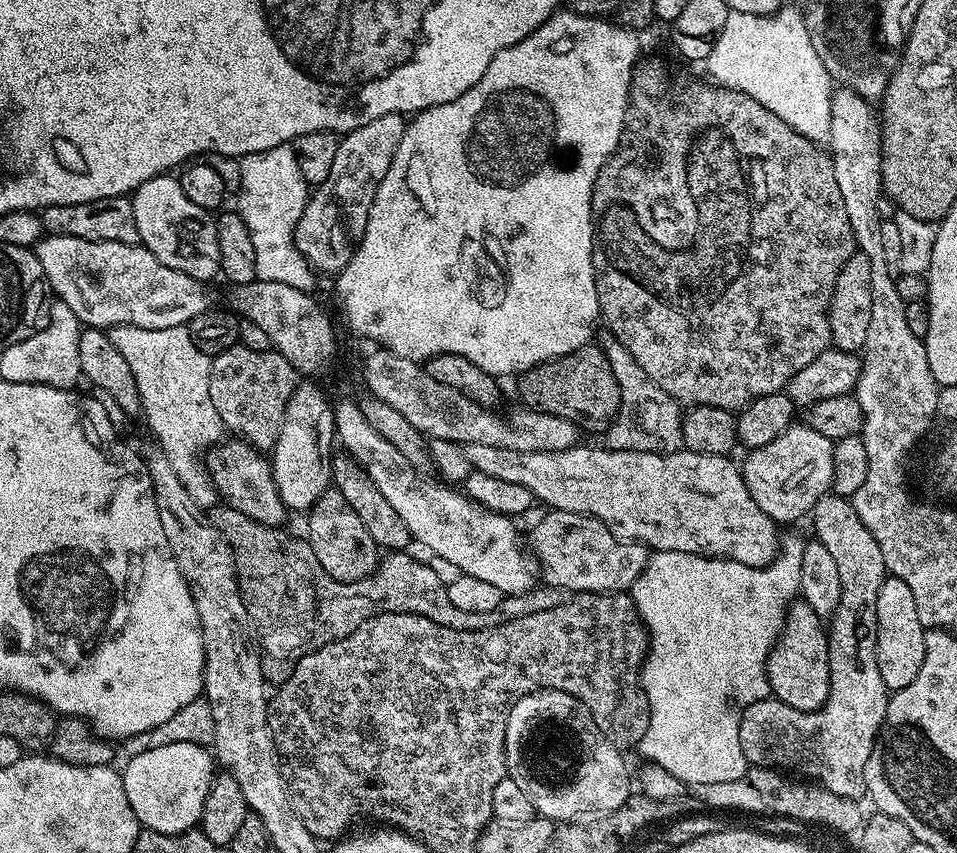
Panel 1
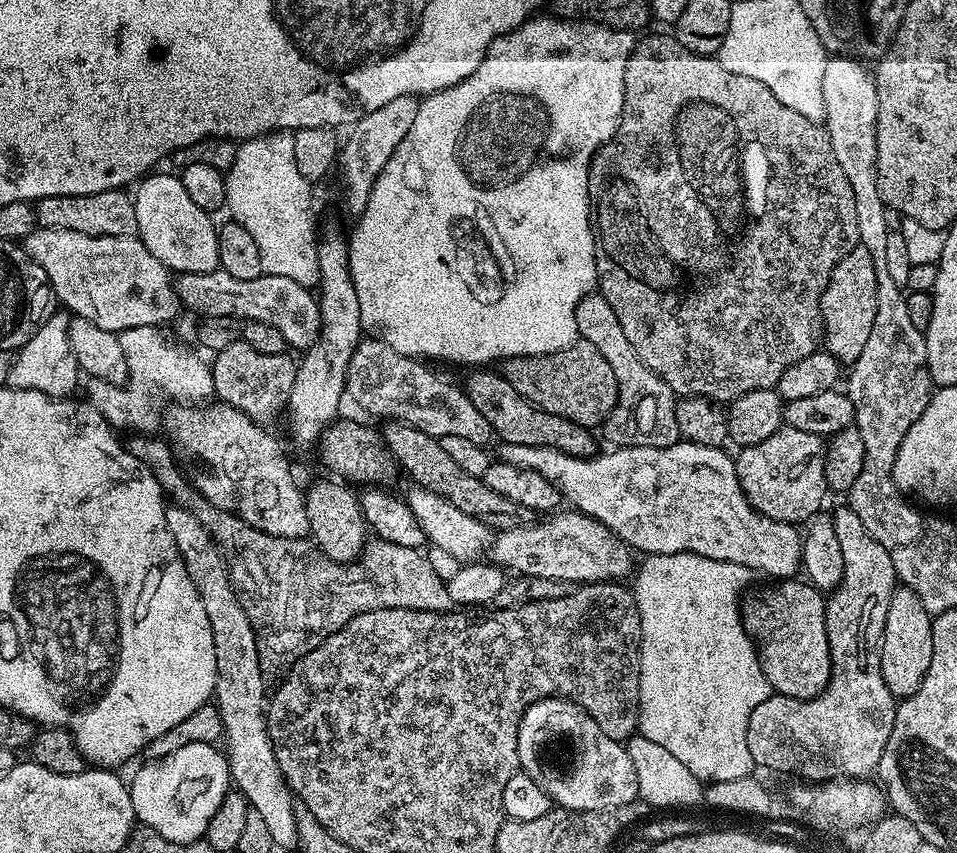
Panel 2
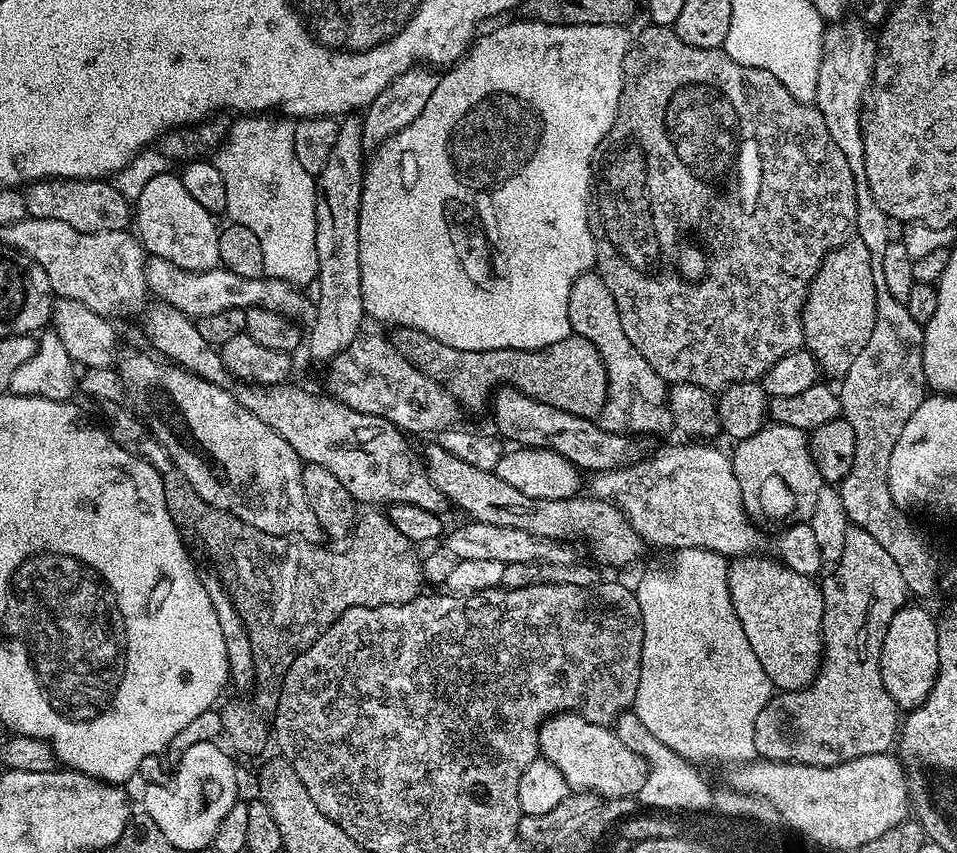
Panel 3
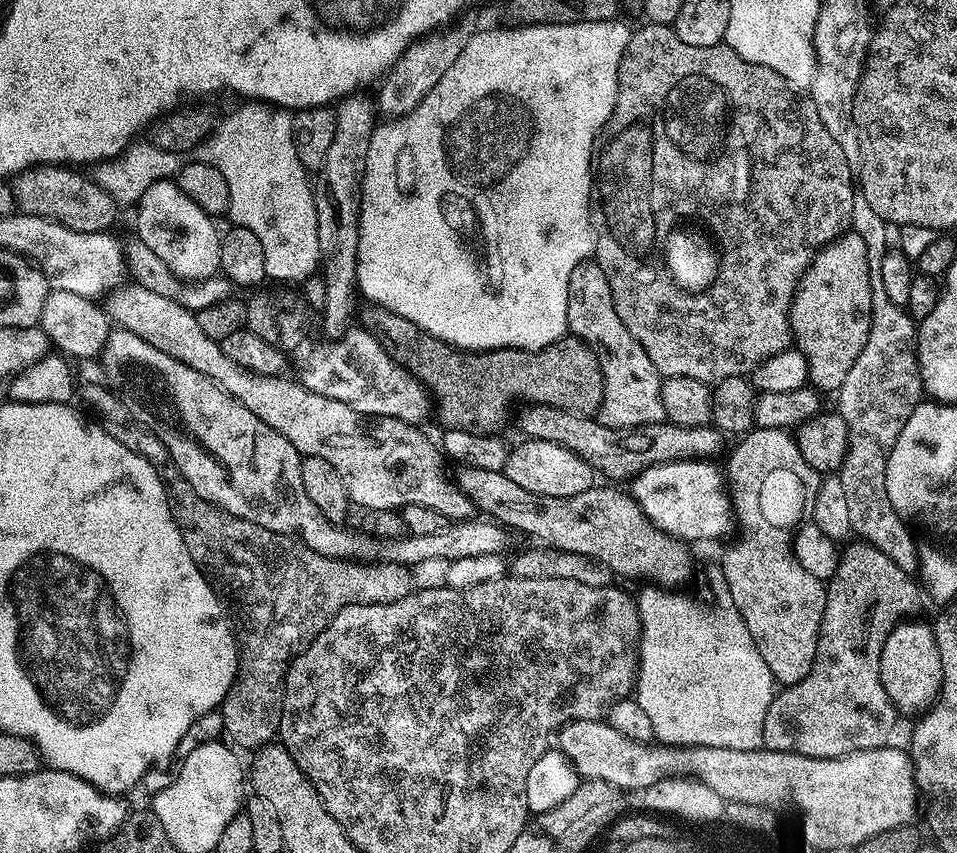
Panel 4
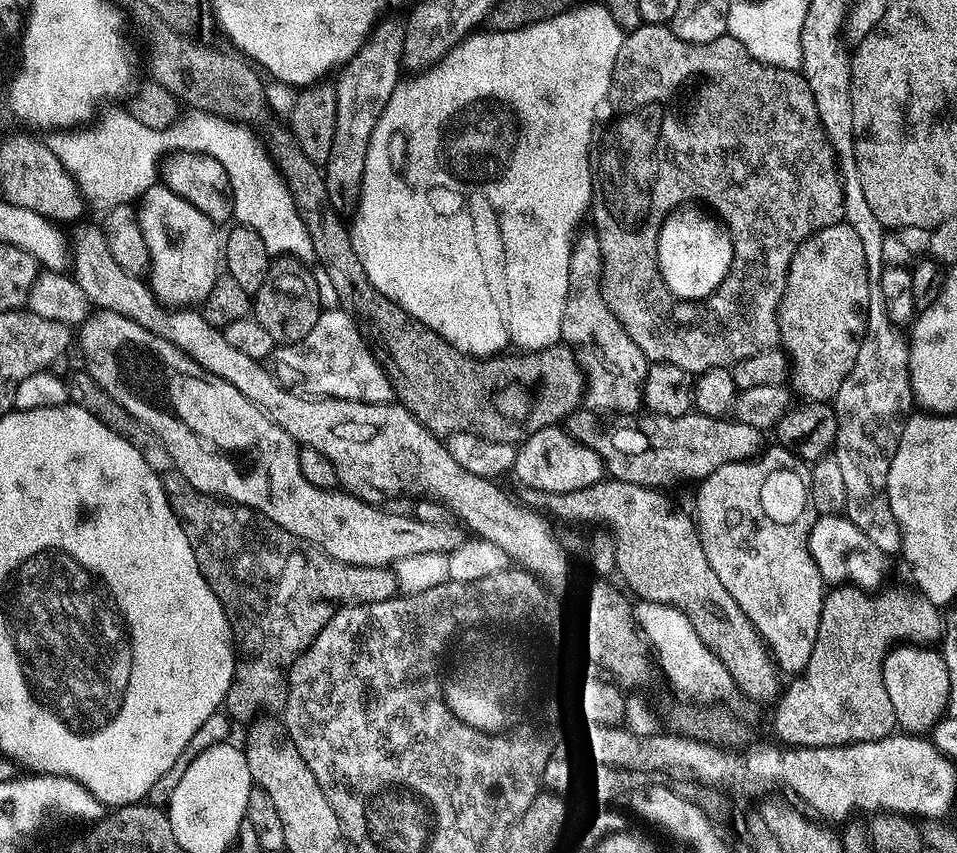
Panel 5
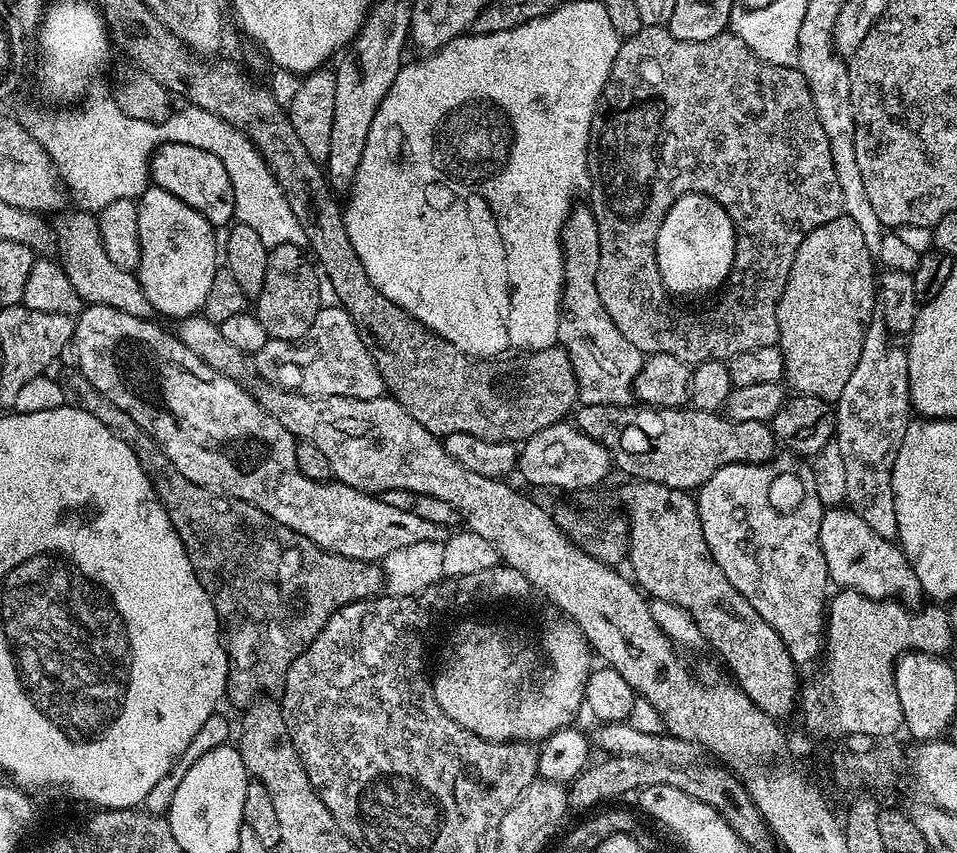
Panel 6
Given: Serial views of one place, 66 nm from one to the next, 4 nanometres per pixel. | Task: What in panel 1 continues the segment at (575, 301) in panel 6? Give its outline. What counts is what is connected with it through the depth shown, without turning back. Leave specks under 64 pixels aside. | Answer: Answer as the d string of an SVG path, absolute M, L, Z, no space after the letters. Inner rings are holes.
M604 334L598 340L599 347L604 349L606 358L610 362L610 370L614 370L614 378L618 378L620 391L620 413L614 418L606 433L607 447L614 450L634 450L635 452L678 452L684 448L682 438L682 405L674 399L662 386L658 386L650 378L646 378L646 370L634 362L630 350L622 346L610 334Z

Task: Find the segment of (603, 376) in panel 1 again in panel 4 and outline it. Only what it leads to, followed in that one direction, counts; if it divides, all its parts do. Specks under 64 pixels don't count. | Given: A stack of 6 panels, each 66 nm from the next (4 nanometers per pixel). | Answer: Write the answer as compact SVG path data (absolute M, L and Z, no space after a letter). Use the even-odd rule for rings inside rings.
M373 302L364 304L365 308L358 312L359 327L365 328L368 333L382 346L382 350L386 350L386 354L390 356L398 364L398 366L406 369L406 371L419 382L425 392L428 393L431 403L434 405L434 416L440 419L441 429L447 430L466 430L470 434L486 434L494 436L503 433L503 428L507 426L508 419L512 416L512 407L516 403L520 406L531 406L533 404L545 404L546 406L554 406L561 408L564 412L578 412L581 414L592 414L600 407L602 394L604 393L604 383L602 382L602 370L598 366L598 358L588 349L577 336L568 334L564 339L554 342L550 346L542 346L541 348L490 348L487 350L465 350L456 348L452 344L447 344L445 340L439 340L434 334L430 334L426 330L422 330L414 322L410 322L410 318L402 318L402 314L394 314L388 308L382 308Z

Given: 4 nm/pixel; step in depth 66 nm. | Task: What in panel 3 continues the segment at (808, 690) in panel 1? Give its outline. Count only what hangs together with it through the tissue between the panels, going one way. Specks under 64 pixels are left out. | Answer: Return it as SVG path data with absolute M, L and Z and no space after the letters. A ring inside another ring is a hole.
M749 554L733 559L728 565L728 589L732 595L732 605L736 611L738 622L742 626L742 630L746 634L746 642L750 642L750 650L754 650L754 654L758 654L758 662L762 662L762 670L766 670L766 678L772 683L773 689L780 692L797 692L803 688L807 688L812 683L812 679L816 677L816 673L820 671L820 661L824 650L822 642L822 614L824 613L824 594L819 583L811 576L803 576L794 570L790 570L784 563L777 562L775 559L763 560L760 554Z

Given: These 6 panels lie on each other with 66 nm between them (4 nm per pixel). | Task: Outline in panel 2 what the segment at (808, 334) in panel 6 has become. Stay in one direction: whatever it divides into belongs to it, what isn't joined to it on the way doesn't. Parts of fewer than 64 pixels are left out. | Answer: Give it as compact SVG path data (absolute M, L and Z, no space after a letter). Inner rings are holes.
M857 246L850 250L834 266L834 270L828 279L826 290L820 299L820 323L822 325L822 348L829 352L841 365L850 366L862 354L867 340L870 338L870 329L874 326L874 310L878 310L878 290L876 283L878 278L874 275L874 258L870 258L870 250Z

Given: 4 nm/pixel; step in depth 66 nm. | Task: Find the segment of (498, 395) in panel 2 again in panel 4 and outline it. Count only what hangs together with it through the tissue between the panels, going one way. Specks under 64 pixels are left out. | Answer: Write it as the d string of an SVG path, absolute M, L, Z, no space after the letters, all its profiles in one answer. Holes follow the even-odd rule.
M533 404L525 407L520 416L520 428L530 440L545 440L558 446L566 446L592 465L597 473L609 476L609 481L627 481L635 478L647 468L656 464L668 464L672 460L707 460L711 461L720 451L723 453L725 433L715 426L702 424L693 428L683 428L671 422L644 424L641 428L625 431L611 428L600 423L599 419L578 412L564 412L561 408Z

